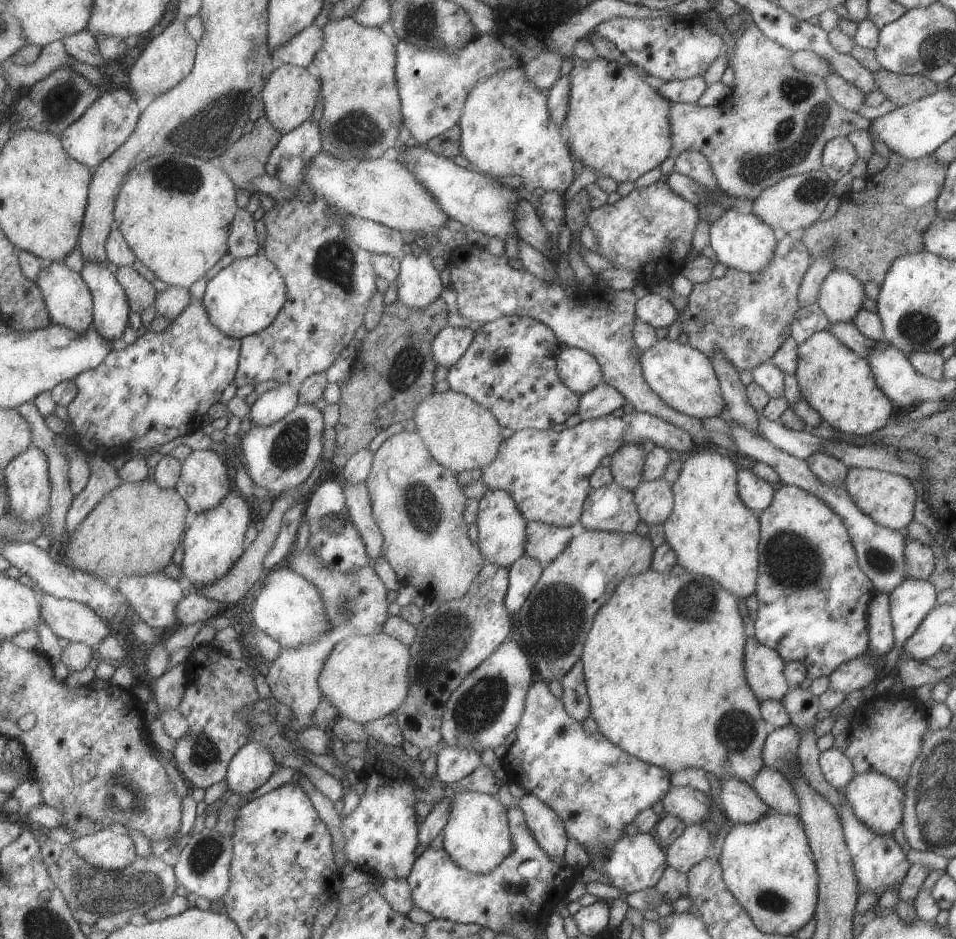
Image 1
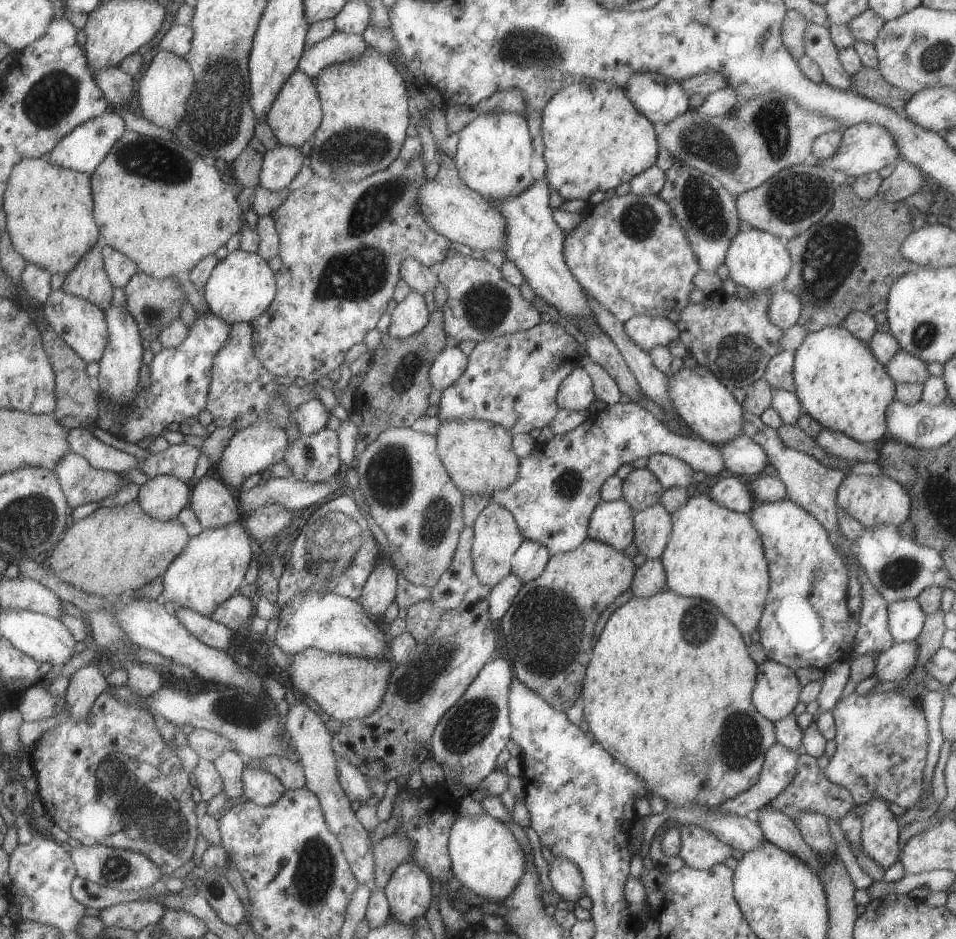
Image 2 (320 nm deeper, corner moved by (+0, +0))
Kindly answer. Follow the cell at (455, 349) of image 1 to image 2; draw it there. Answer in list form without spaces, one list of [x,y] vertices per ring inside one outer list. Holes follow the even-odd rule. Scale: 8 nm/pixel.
[[[458,346],[445,347],[431,363],[429,369],[429,382],[433,389],[443,392],[455,382],[467,364],[467,357]]]

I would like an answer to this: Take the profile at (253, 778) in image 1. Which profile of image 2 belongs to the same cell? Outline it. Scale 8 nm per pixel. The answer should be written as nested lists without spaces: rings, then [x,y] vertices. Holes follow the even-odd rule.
[[[246,768],[242,770],[243,797],[261,806],[275,804],[287,790],[281,781],[271,773],[259,769]]]

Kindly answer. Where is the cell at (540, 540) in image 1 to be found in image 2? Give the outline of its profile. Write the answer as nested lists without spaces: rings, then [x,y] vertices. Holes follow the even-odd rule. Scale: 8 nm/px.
[[[523,539],[510,558],[510,569],[519,581],[526,583],[537,578],[545,568],[550,554],[538,542]]]

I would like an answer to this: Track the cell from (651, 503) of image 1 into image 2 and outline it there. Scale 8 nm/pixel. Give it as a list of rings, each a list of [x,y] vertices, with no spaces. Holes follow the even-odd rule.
[[[657,503],[634,513],[633,544],[646,559],[659,559],[672,529],[671,515]]]

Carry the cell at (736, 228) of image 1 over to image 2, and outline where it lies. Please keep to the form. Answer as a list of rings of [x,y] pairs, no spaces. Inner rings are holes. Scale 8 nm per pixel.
[[[742,226],[729,243],[724,264],[728,268],[729,278],[731,278],[736,285],[740,284],[741,286],[745,286],[751,293],[759,293],[760,291],[768,291],[775,282],[779,282],[779,280],[785,278],[785,275],[791,268],[791,259],[784,240],[765,231]]]

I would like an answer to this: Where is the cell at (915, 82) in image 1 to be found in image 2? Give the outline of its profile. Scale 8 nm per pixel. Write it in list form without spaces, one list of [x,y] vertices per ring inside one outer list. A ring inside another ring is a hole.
[[[862,66],[850,76],[850,81],[852,90],[859,96],[878,102],[897,113],[901,113],[911,96],[910,92],[885,82],[878,69]]]

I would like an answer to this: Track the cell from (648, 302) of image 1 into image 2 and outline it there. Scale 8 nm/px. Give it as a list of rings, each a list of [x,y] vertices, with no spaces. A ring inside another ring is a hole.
[[[635,315],[622,325],[626,336],[645,352],[657,345],[666,347],[679,336],[676,324],[663,317]]]

